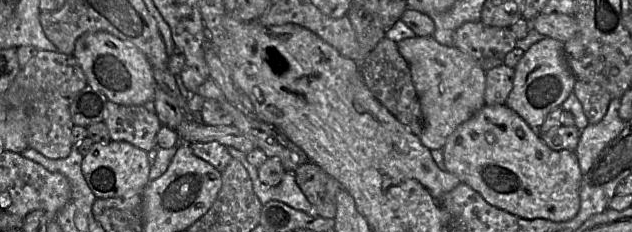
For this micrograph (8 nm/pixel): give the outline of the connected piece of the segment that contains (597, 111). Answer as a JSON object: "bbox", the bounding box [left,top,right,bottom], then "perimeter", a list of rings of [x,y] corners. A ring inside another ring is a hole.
{"bbox":[573,80,610,124],"perimeter":[[[576,80],[573,93],[582,105],[588,124],[596,124],[605,116],[610,100],[609,93],[599,84]]]}

